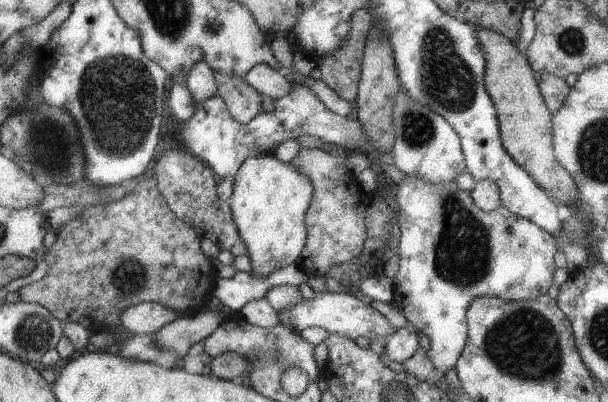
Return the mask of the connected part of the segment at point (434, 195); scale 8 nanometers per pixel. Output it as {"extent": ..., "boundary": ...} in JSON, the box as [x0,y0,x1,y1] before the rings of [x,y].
{"extent":[390,175,557,376],"boundary":[[[405,175],[405,180],[400,184],[399,191],[396,194],[396,203],[398,204],[398,212],[396,217],[398,219],[399,228],[399,242],[398,246],[398,270],[392,278],[394,286],[394,295],[390,300],[393,307],[397,308],[402,313],[407,323],[411,323],[418,332],[421,332],[429,339],[429,346],[427,350],[423,350],[424,355],[431,361],[436,371],[439,371],[443,376],[449,368],[455,366],[460,353],[462,352],[463,345],[466,342],[466,310],[467,305],[479,296],[497,297],[503,301],[528,301],[539,296],[545,295],[547,288],[554,283],[551,278],[554,277],[555,266],[553,266],[553,254],[557,250],[555,238],[553,238],[542,227],[538,227],[532,223],[530,219],[524,219],[516,214],[513,214],[507,207],[499,205],[491,212],[482,211],[478,206],[475,206],[474,199],[471,195],[459,189],[455,180],[445,183],[432,185],[431,183],[423,182]]]}

